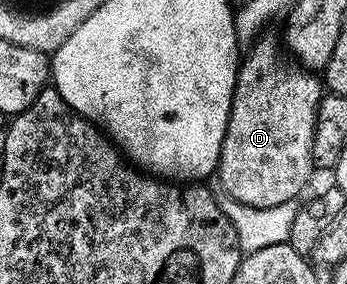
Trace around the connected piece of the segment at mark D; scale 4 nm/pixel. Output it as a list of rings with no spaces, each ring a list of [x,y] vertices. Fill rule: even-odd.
[[[264,33],[247,49],[239,64],[233,89],[232,111],[220,146],[218,176],[223,194],[251,207],[269,207],[295,200],[314,172],[312,142],[316,110],[322,98],[322,83],[312,71],[300,66],[282,50],[282,43]]]

